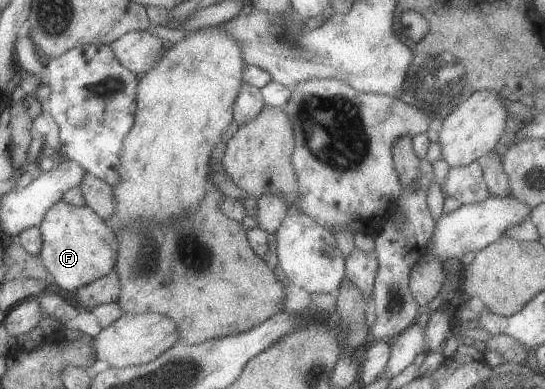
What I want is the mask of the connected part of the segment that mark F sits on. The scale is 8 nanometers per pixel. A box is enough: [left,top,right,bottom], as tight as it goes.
[40,199,121,292]

